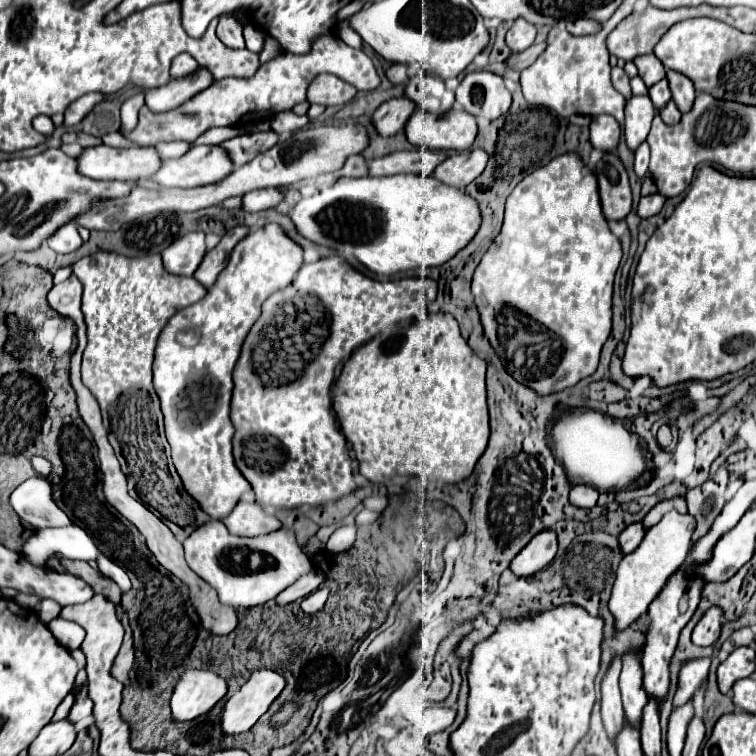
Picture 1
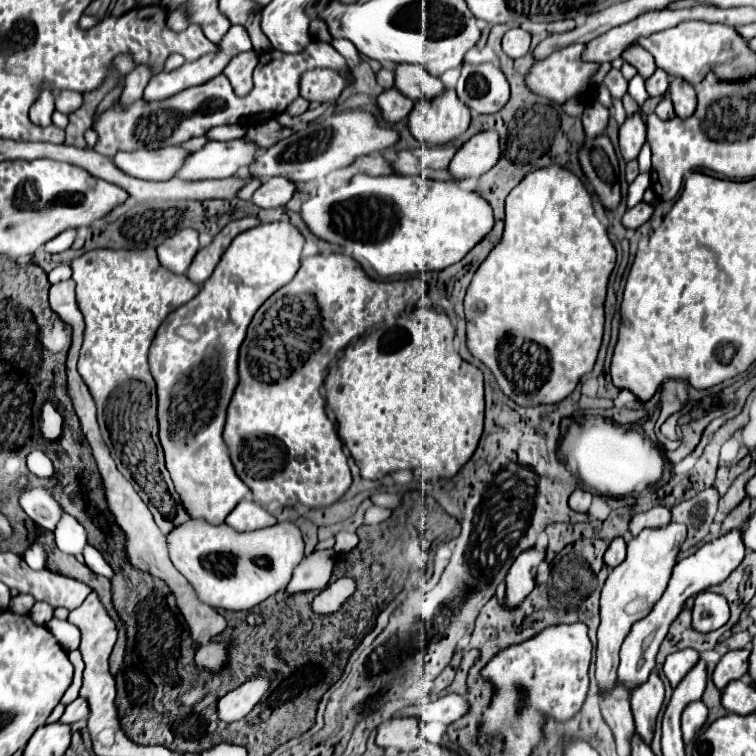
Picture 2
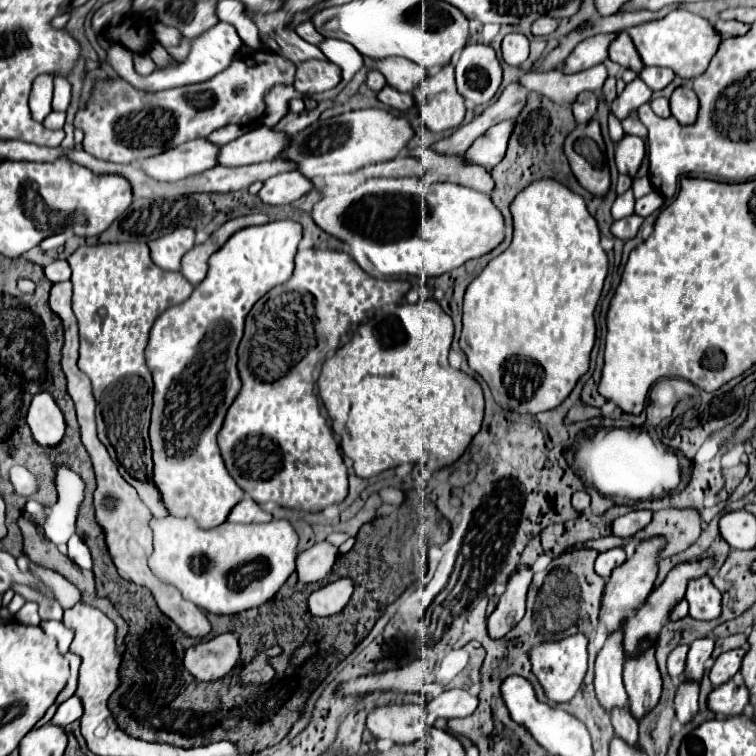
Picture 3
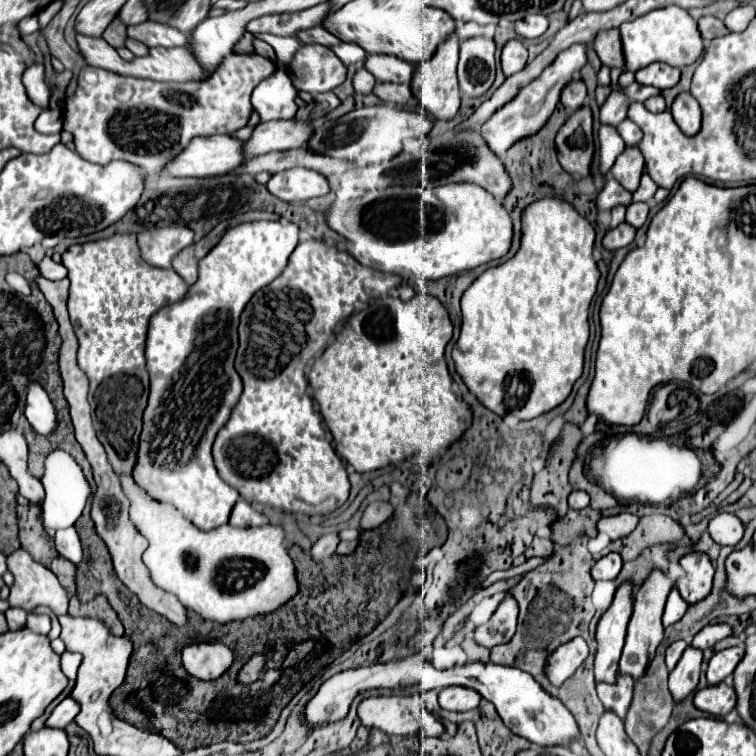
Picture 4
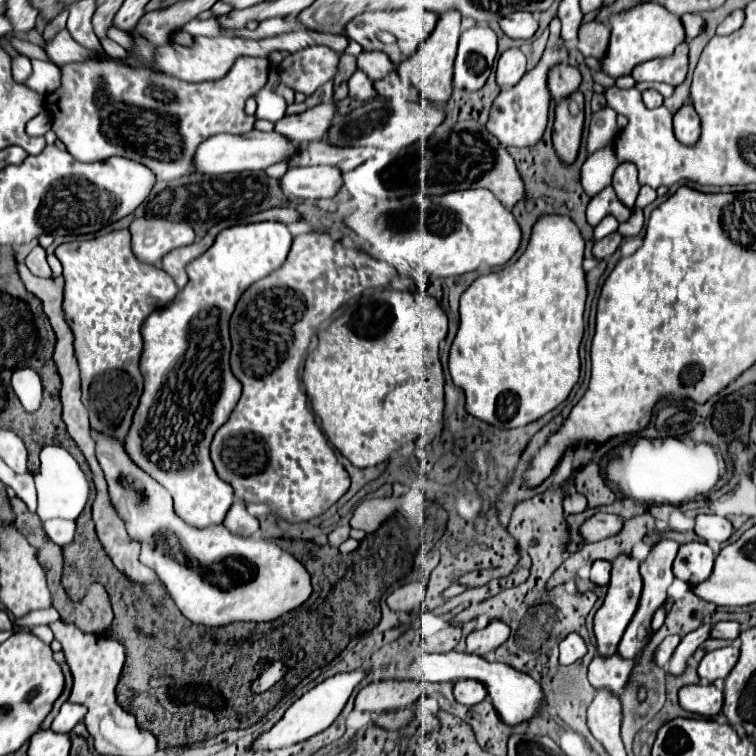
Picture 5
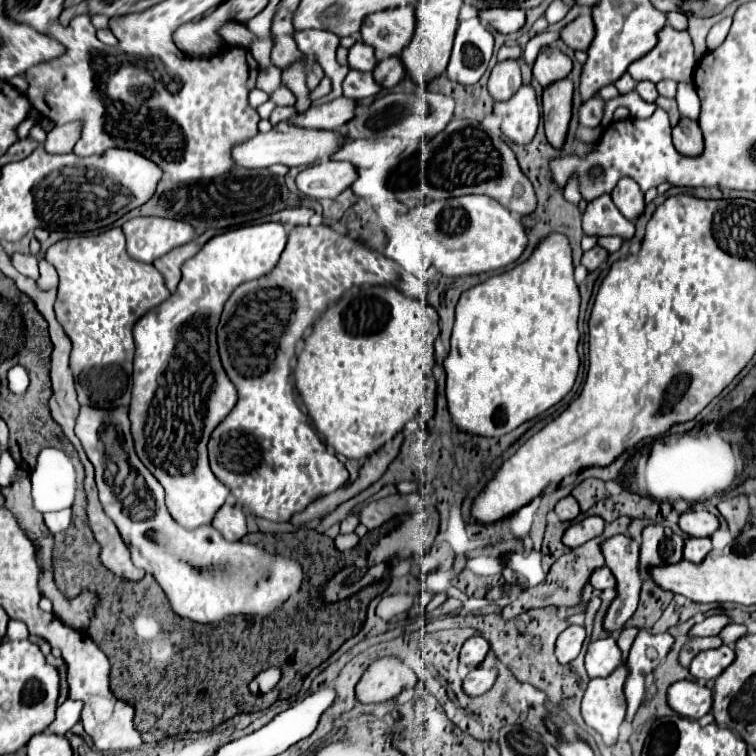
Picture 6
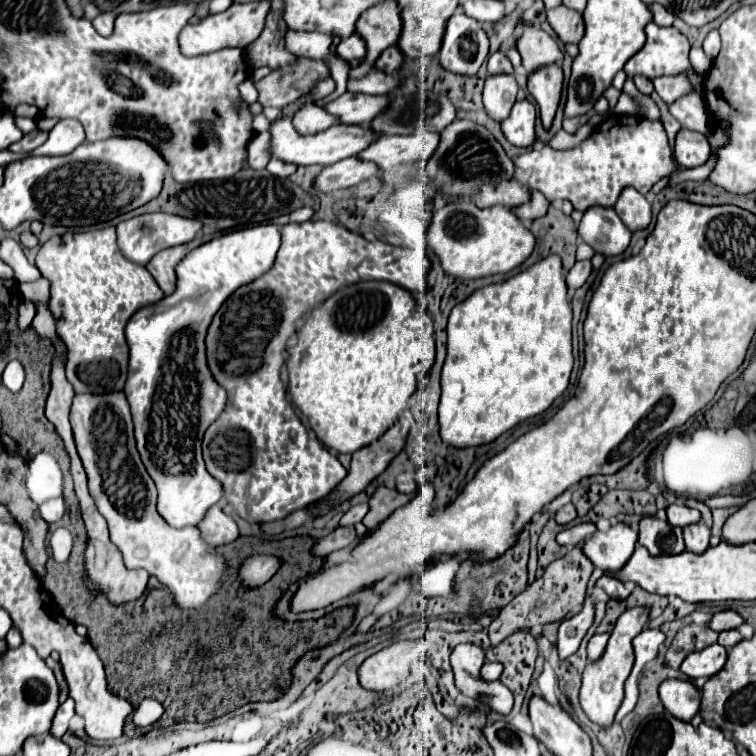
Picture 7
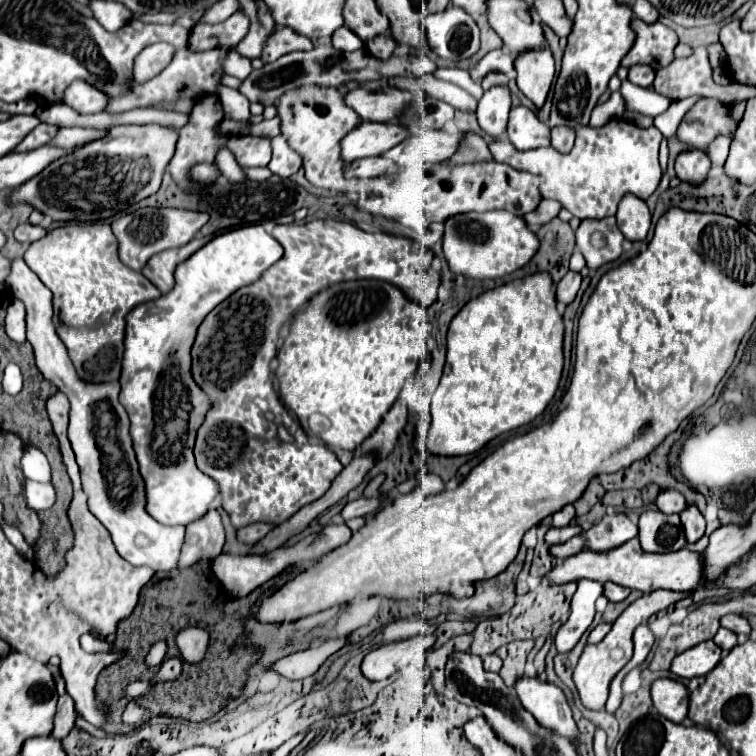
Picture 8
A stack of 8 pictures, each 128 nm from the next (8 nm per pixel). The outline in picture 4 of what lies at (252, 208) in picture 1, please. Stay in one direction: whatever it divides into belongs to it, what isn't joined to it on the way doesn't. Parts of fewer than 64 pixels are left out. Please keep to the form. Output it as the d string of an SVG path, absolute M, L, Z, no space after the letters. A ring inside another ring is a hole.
M290 168L278 172L266 184L268 192L284 202L300 202L328 194L328 182L318 172L308 168Z

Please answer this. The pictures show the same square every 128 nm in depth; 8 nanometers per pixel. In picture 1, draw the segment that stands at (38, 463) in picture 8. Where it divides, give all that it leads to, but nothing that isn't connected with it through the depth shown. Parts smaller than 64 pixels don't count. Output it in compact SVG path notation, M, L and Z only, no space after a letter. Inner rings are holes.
M70 524L66 528L38 530L32 538L28 538L22 554L30 564L44 566L50 556L94 562L100 556L100 550L84 528Z

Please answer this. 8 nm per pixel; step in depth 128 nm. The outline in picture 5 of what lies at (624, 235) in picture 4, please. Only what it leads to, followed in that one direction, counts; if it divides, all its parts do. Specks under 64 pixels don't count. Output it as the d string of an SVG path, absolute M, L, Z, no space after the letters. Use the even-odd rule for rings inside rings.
M612 232L612 234L608 234L606 238L602 238L602 240L598 240L596 244L594 244L594 256L598 258L598 260L602 260L602 258L608 258L610 254L614 254L616 252L616 248L620 246L620 242L622 242L622 234L620 232Z

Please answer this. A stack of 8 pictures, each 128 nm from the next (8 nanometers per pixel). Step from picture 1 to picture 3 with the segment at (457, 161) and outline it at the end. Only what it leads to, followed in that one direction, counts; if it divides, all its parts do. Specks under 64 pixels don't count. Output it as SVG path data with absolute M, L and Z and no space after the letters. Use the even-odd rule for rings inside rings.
M512 120L500 122L496 126L492 126L484 136L480 136L464 154L466 162L482 166L482 168L494 168L506 152L506 144L508 144L508 136L512 134Z

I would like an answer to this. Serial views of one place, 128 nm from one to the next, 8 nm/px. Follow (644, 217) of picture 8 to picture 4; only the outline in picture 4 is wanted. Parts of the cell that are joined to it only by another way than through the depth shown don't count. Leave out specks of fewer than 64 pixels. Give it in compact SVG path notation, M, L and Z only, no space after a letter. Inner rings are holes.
M628 146L614 162L610 174L620 180L620 184L634 192L638 188L640 176L642 176L642 168L644 168L644 156L640 152L638 146Z

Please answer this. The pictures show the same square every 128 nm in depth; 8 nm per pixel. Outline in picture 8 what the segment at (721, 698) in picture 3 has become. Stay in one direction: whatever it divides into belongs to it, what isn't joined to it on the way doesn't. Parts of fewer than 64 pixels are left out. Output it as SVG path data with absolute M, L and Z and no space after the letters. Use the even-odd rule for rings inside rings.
M660 678L652 684L652 702L662 716L668 716L672 722L682 722L688 716L690 692L678 680Z

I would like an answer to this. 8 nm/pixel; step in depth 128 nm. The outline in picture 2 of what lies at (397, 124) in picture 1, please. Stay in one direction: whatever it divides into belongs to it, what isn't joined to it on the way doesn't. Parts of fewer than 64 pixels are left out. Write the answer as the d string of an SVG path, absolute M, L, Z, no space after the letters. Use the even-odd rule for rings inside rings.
M390 88L378 96L378 108L386 122L396 124L412 112L414 102L408 96L404 96L402 92L398 92L396 88Z

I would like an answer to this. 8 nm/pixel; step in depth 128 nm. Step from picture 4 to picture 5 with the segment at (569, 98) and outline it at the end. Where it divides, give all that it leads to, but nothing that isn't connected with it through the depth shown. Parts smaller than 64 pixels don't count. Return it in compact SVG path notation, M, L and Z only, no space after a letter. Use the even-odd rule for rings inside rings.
M556 66L552 68L552 76L548 76L548 88L552 92L552 98L556 104L560 104L564 98L568 98L572 92L580 88L582 76L572 66Z

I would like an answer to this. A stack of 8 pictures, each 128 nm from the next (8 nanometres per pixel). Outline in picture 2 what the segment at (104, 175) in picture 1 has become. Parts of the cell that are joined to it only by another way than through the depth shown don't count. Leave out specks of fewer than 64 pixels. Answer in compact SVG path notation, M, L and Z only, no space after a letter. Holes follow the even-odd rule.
M168 146L160 150L134 150L118 152L112 156L112 162L118 170L140 180L170 180L176 174L176 168L186 160L188 152L178 146Z

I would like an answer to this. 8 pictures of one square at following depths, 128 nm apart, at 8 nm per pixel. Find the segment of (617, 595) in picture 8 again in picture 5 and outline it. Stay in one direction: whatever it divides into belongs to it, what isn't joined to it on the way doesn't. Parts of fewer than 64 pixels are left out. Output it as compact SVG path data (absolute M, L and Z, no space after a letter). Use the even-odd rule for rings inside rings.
M596 560L592 564L592 574L590 580L598 586L606 586L610 582L610 572L612 572L612 562L608 560Z

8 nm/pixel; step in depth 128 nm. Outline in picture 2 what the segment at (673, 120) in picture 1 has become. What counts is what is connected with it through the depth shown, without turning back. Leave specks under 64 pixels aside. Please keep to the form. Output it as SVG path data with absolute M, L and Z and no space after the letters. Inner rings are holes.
M664 96L662 98L662 102L658 104L658 108L656 108L656 114L658 114L658 118L662 118L662 120L672 120L676 114L674 114L674 108L672 108L672 100L668 98L668 96Z

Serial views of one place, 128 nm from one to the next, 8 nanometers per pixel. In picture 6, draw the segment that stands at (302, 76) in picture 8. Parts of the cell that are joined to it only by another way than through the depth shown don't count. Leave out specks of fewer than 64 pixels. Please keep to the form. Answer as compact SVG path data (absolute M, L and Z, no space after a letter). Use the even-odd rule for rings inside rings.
M282 84L282 86L280 86L280 90L278 90L278 92L274 92L270 98L272 98L278 106L294 106L294 102L296 102L294 94L292 94L288 88L284 88L284 84Z

